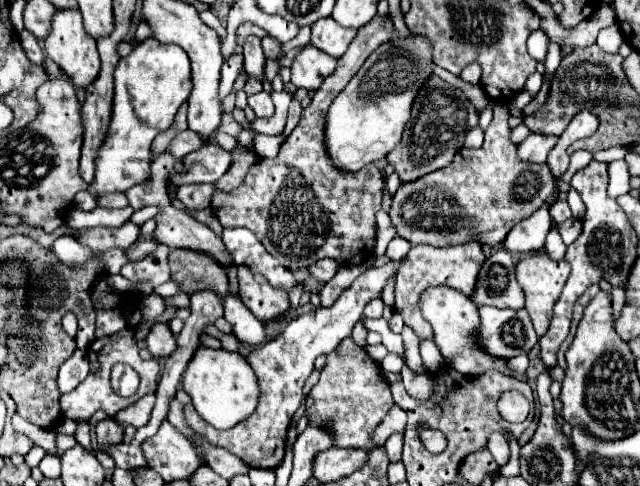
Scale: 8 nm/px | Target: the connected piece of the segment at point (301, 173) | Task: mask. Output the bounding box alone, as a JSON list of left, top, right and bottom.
[211,16,397,268]

